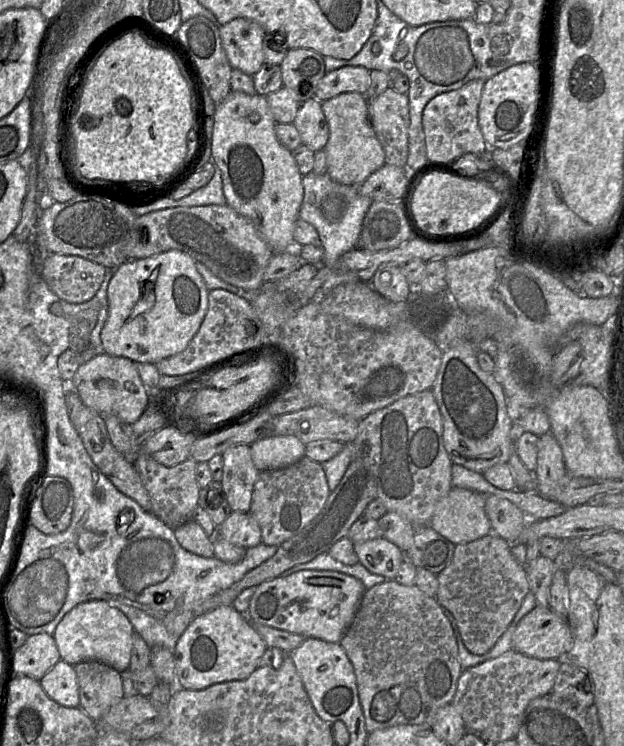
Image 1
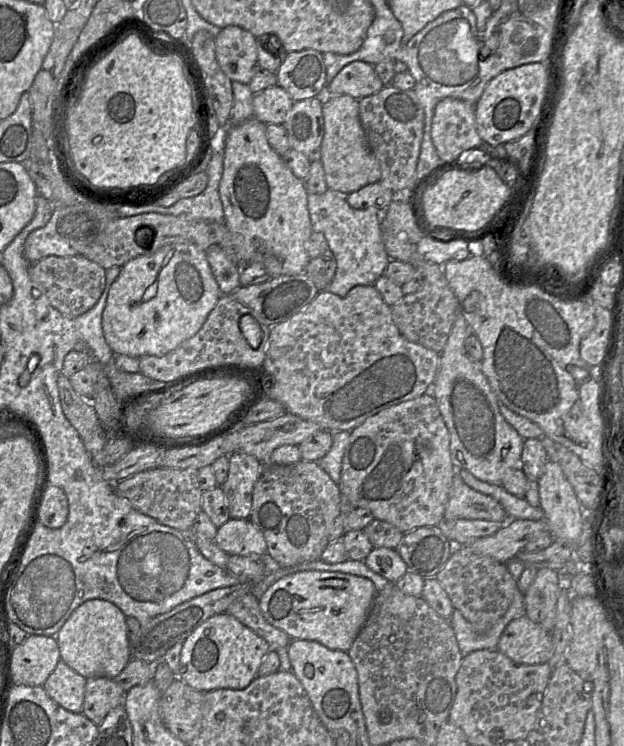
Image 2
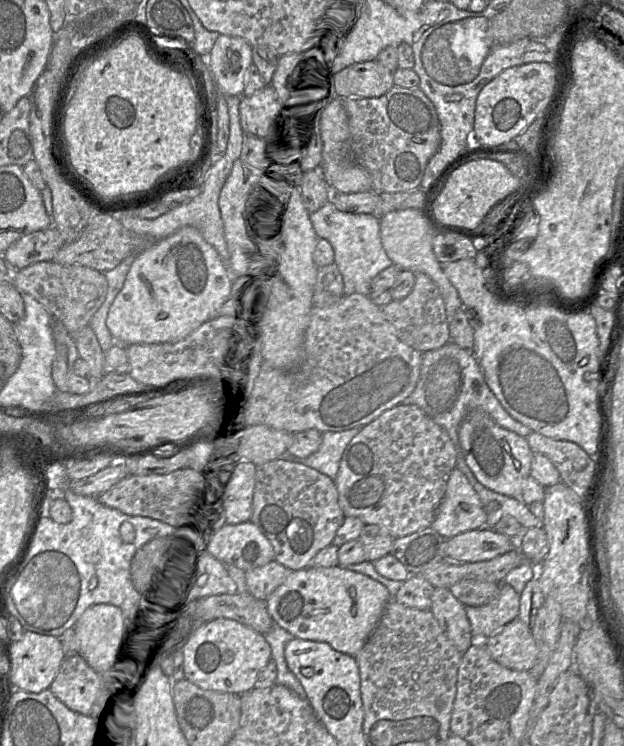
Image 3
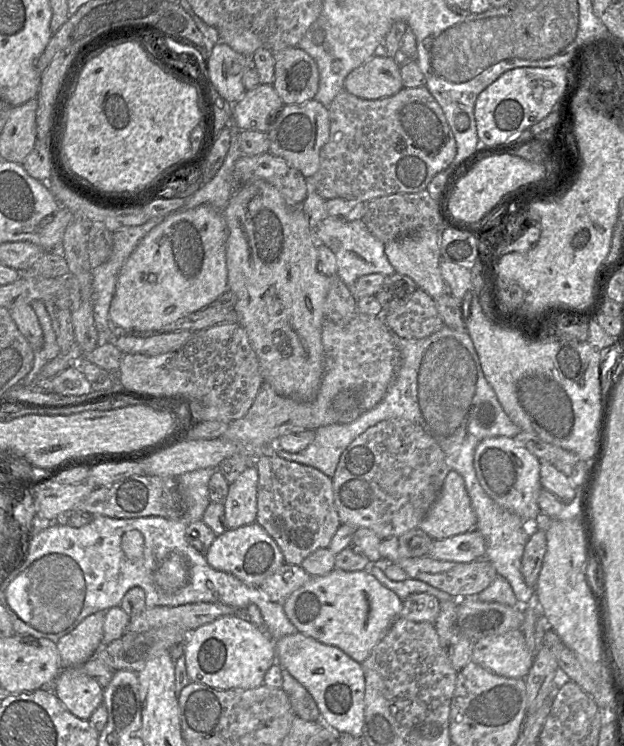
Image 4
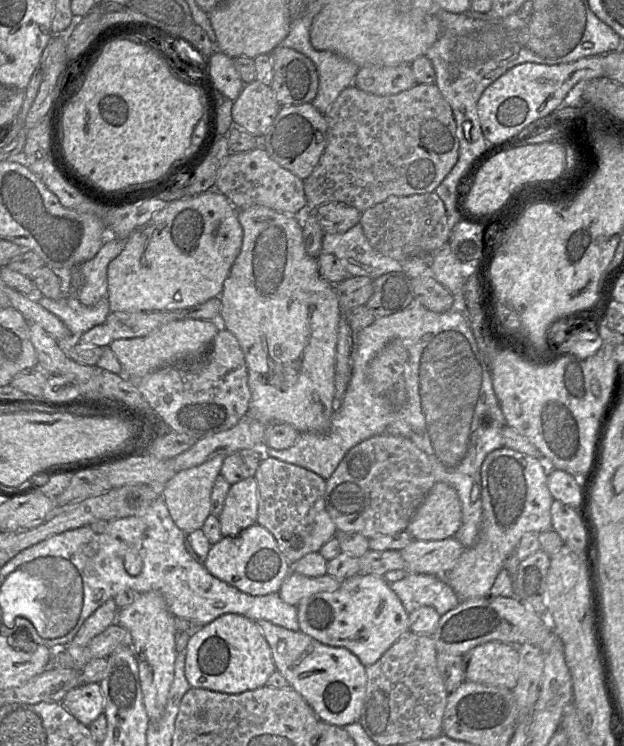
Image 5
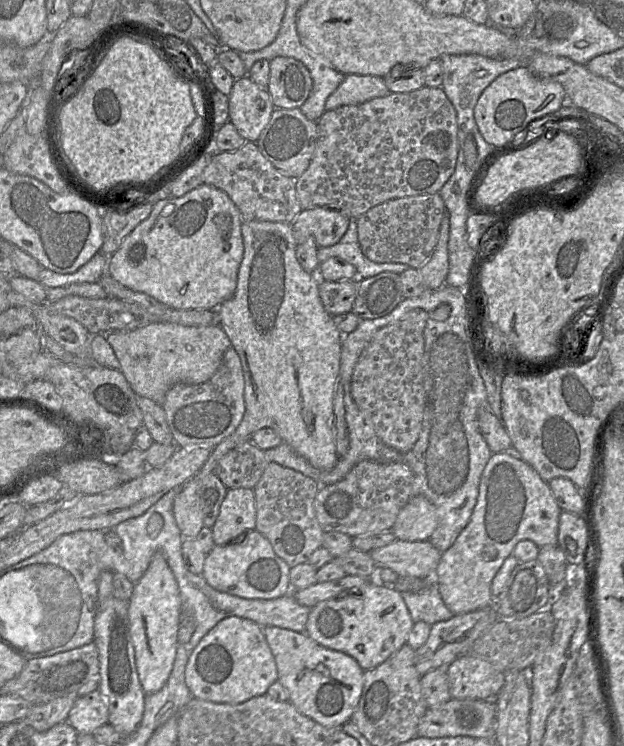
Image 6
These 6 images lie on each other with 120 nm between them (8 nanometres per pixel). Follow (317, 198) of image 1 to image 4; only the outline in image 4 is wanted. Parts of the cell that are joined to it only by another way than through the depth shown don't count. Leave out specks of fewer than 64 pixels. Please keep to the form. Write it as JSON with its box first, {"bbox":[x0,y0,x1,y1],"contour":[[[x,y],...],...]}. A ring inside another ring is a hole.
{"bbox":[315,217,396,287],"contour":[[[327,217],[315,231],[319,244],[327,246],[337,258],[337,276],[351,287],[355,281],[365,275],[382,274],[385,277],[396,273],[384,251],[384,243],[374,237],[362,220],[344,221]]]}

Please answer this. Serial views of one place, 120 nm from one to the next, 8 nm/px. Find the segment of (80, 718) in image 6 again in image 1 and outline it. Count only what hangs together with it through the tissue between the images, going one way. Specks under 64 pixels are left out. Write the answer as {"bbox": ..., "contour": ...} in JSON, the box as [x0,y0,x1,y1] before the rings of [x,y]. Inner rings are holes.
{"bbox":[39,659,79,707],"contour":[[[60,659],[39,682],[45,693],[58,704],[79,707],[79,684],[73,665]]]}

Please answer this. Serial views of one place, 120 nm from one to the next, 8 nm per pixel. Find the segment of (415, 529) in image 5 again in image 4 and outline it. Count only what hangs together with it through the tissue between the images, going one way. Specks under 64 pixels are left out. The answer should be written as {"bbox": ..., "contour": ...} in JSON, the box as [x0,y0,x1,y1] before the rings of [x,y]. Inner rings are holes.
{"bbox":[418,470,477,541],"contour":[[[450,470],[437,499],[418,528],[434,541],[442,540],[470,530],[477,530],[477,517],[471,506],[463,478]]]}

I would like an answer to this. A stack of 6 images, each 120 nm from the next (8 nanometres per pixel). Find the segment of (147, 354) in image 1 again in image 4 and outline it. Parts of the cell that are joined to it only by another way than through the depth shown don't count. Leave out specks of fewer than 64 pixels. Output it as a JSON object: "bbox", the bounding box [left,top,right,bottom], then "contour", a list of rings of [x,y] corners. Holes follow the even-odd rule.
{"bbox":[109,205,228,333],"contour":[[[210,205],[167,215],[123,264],[110,303],[109,321],[125,330],[162,333],[164,326],[213,304],[228,291],[227,237],[222,213]]]}

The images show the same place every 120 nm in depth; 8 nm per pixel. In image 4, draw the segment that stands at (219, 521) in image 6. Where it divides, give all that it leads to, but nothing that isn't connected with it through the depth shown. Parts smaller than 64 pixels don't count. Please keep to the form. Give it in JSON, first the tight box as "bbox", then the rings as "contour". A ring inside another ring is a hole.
{"bbox":[224,465,258,529],"contour":[[[255,465],[245,469],[234,482],[224,502],[228,529],[236,529],[256,521],[258,471]]]}

